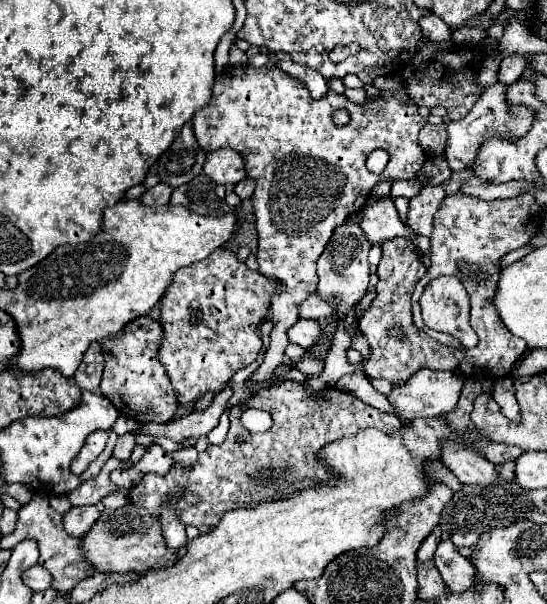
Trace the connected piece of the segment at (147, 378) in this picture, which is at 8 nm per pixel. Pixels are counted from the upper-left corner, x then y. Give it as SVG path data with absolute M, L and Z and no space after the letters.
M147 314L131 322L131 326L123 330L123 334L117 334L115 338L107 338L101 342L105 360L101 394L115 404L120 414L122 412L141 423L169 422L179 410L177 392L171 386L171 380L157 356L161 340L163 340L163 328L159 324L159 318Z

